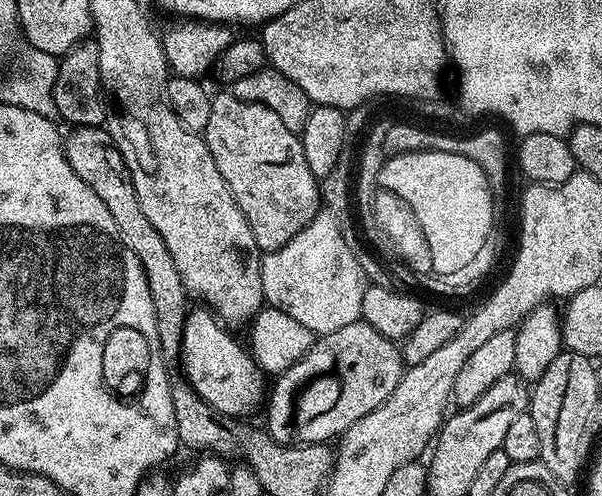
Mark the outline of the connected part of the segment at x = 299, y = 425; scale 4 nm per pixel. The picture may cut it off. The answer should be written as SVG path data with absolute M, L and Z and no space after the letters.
M362 319L317 336L310 351L294 367L279 374L273 385L271 382L266 397L266 432L280 445L331 442L384 402L390 391L398 387L405 368L397 342L374 331Z

